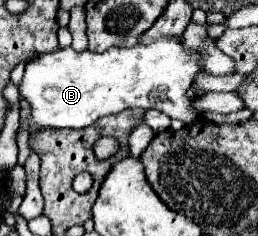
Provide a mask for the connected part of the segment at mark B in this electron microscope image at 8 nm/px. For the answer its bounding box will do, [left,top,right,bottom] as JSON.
[19,38,201,136]

